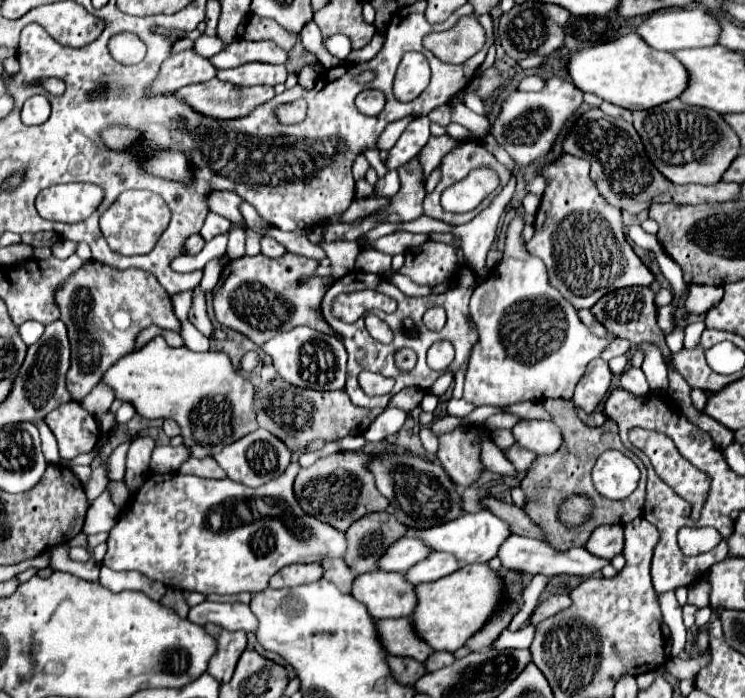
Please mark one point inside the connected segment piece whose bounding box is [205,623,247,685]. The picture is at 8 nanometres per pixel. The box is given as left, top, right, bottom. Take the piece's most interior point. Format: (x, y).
(230, 644)

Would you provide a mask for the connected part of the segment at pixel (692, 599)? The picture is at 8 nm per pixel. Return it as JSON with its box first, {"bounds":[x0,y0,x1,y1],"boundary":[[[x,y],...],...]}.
{"bounds":[687,579,709,607],"boundary":[[[705,579],[695,581],[695,585],[689,585],[689,595],[687,595],[687,603],[695,605],[695,607],[705,607],[709,605],[709,583]]]}

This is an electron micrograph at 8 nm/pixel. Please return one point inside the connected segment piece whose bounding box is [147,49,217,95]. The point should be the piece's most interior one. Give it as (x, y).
(187, 67)

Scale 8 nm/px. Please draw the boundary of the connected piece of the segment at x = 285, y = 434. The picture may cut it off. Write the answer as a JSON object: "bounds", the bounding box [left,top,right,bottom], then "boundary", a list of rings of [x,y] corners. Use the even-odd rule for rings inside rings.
{"bounds":[253,379,383,451],"boundary":[[[273,379],[271,383],[257,387],[253,409],[257,413],[259,427],[267,429],[275,437],[279,437],[291,451],[305,451],[305,447],[313,439],[343,439],[347,435],[363,435],[373,419],[383,409],[363,409],[353,405],[347,399],[345,391],[313,391],[299,389],[289,385],[283,379]]]}

